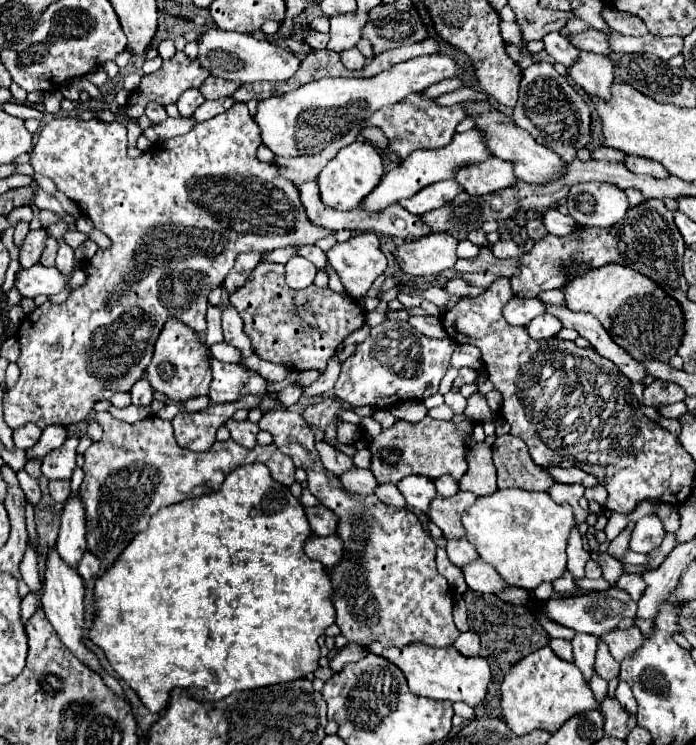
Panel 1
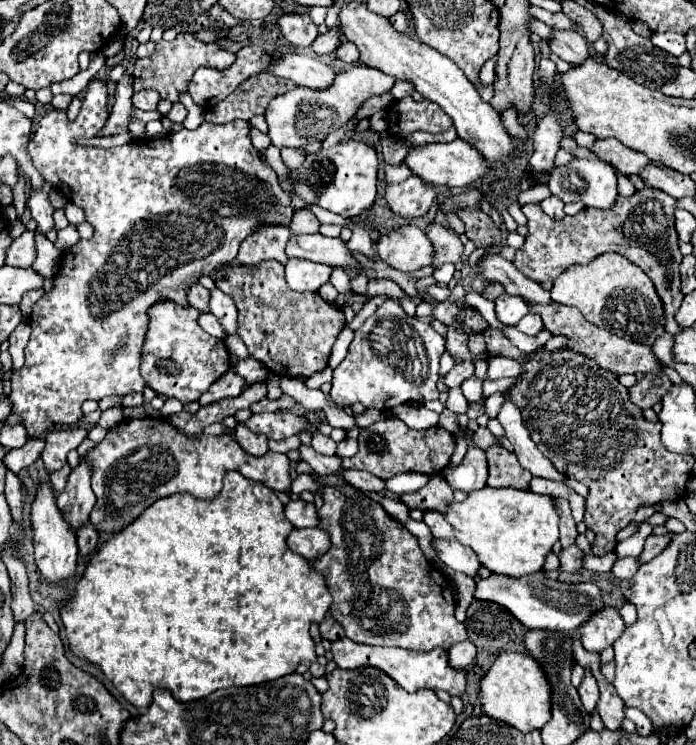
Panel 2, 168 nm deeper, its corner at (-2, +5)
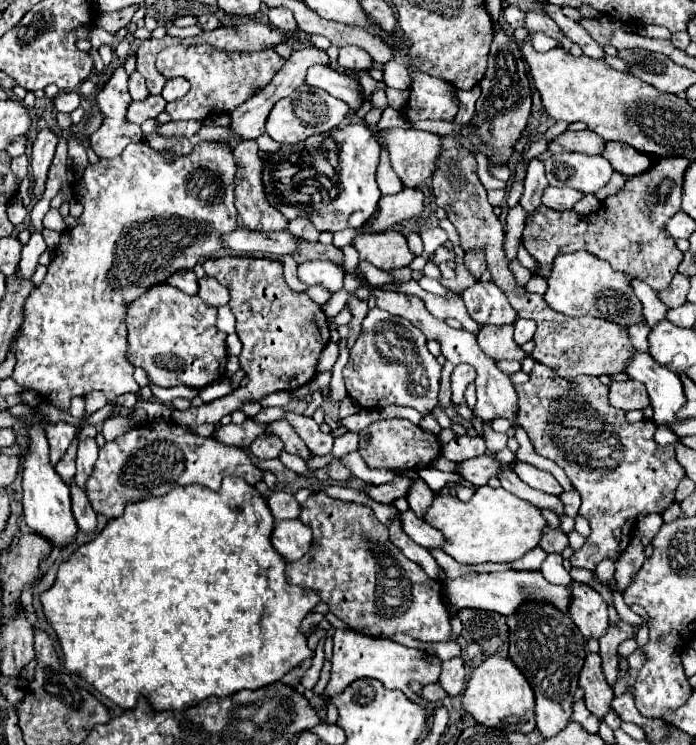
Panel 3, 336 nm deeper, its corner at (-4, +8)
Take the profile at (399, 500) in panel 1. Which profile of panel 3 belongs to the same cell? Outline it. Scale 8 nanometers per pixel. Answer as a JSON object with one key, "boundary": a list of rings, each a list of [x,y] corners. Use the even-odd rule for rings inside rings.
{"boundary":[[[331,460],[331,464],[329,464],[329,476],[331,476],[333,480],[337,480],[337,482],[347,482],[353,474],[351,474],[349,468],[345,468],[345,466],[339,464],[337,460]]]}

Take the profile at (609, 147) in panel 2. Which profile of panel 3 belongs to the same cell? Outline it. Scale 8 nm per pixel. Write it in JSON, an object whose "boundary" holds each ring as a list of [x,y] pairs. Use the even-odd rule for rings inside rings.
{"boundary":[[[591,130],[583,132],[563,132],[557,136],[553,144],[549,144],[551,152],[579,152],[587,156],[601,156],[605,150],[605,138],[599,138],[599,134]]]}

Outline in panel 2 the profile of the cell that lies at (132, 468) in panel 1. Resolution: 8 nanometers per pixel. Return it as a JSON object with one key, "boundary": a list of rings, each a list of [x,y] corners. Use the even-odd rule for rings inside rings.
{"boundary":[[[145,417],[145,419],[125,419],[111,427],[107,431],[107,437],[87,453],[87,457],[93,463],[93,493],[97,497],[97,503],[91,511],[91,523],[95,529],[101,529],[109,535],[121,531],[127,527],[131,521],[135,521],[141,511],[145,511],[149,505],[153,505],[161,497],[169,497],[173,493],[191,493],[199,499],[215,499],[223,487],[223,475],[227,471],[239,471],[243,477],[251,481],[259,481],[267,485],[273,491],[287,491],[291,487],[289,479],[289,459],[283,453],[273,453],[267,451],[263,457],[253,457],[245,453],[235,437],[223,435],[223,437],[213,437],[213,435],[185,435],[183,431],[175,429],[169,425],[165,419],[159,417]]]}

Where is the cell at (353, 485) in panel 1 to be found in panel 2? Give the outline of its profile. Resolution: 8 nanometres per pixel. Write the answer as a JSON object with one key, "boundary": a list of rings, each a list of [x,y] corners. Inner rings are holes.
{"boundary":[[[299,445],[299,455],[303,461],[307,461],[315,473],[319,475],[333,475],[337,473],[341,467],[341,457],[333,455],[333,457],[325,457],[325,455],[319,455],[317,451],[313,451],[309,445]]]}

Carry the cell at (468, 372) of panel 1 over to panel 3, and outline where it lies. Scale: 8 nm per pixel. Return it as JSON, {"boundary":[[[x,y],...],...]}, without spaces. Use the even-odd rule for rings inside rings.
{"boundary":[[[459,364],[455,366],[453,374],[451,374],[451,392],[453,392],[453,402],[457,404],[465,404],[465,388],[467,384],[471,384],[475,380],[475,368],[469,364]]]}

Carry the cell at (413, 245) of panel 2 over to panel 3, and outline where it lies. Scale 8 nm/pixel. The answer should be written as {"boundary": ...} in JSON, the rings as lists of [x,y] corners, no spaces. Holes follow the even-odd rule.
{"boundary":[[[397,230],[357,234],[353,246],[359,250],[361,260],[367,260],[381,270],[405,268],[415,258],[415,254],[407,246],[407,238]]]}

